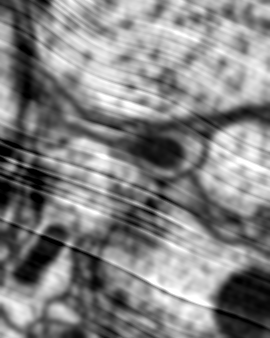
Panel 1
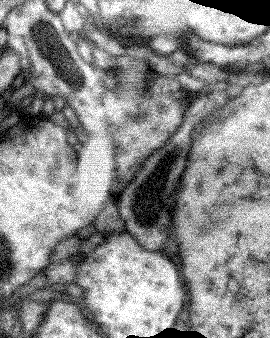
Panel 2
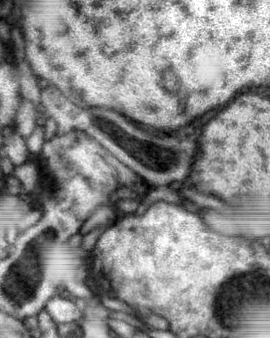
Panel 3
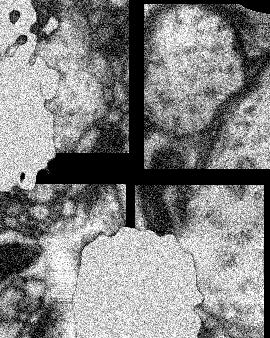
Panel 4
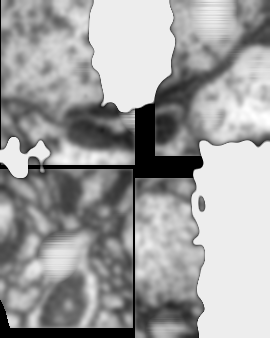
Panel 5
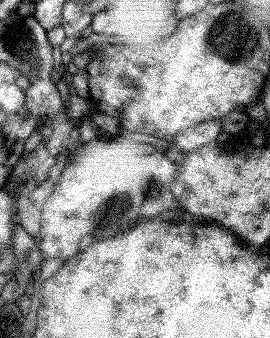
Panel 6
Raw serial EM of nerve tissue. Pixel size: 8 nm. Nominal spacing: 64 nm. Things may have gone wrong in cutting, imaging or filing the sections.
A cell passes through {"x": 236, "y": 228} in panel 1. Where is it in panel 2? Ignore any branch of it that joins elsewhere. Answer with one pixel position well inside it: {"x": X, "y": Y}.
{"x": 63, "y": 251}

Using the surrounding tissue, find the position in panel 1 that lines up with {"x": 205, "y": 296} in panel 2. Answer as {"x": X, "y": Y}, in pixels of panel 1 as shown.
{"x": 245, "y": 89}

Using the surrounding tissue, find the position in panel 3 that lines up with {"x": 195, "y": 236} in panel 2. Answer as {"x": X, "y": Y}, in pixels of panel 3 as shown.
{"x": 189, "y": 106}

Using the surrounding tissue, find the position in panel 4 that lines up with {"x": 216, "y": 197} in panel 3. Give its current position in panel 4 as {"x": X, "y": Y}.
{"x": 122, "y": 70}

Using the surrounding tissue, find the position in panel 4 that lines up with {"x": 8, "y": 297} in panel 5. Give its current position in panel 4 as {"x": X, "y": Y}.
{"x": 10, "y": 319}

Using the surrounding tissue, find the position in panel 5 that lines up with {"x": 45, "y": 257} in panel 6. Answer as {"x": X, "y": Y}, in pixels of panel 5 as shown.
{"x": 15, "y": 117}

